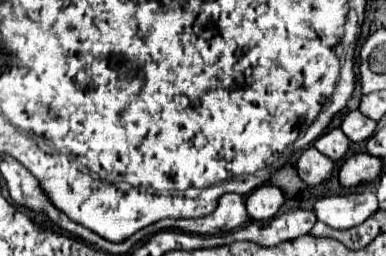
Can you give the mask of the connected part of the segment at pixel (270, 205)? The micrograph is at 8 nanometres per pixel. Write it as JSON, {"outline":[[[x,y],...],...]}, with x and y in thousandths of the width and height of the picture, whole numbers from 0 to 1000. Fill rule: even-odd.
{"outline":[[[687,719],[661,750],[650,750],[650,766],[640,773],[640,828],[661,859],[697,859],[723,828],[733,789],[738,789],[733,742],[718,727]]]}

